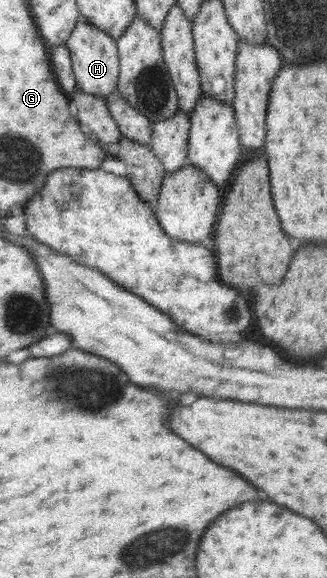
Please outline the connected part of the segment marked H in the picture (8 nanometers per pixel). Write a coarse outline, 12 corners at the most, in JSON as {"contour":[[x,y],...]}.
{"contour":[[82,16],[66,45],[77,86],[104,98],[121,75],[116,38]]}

